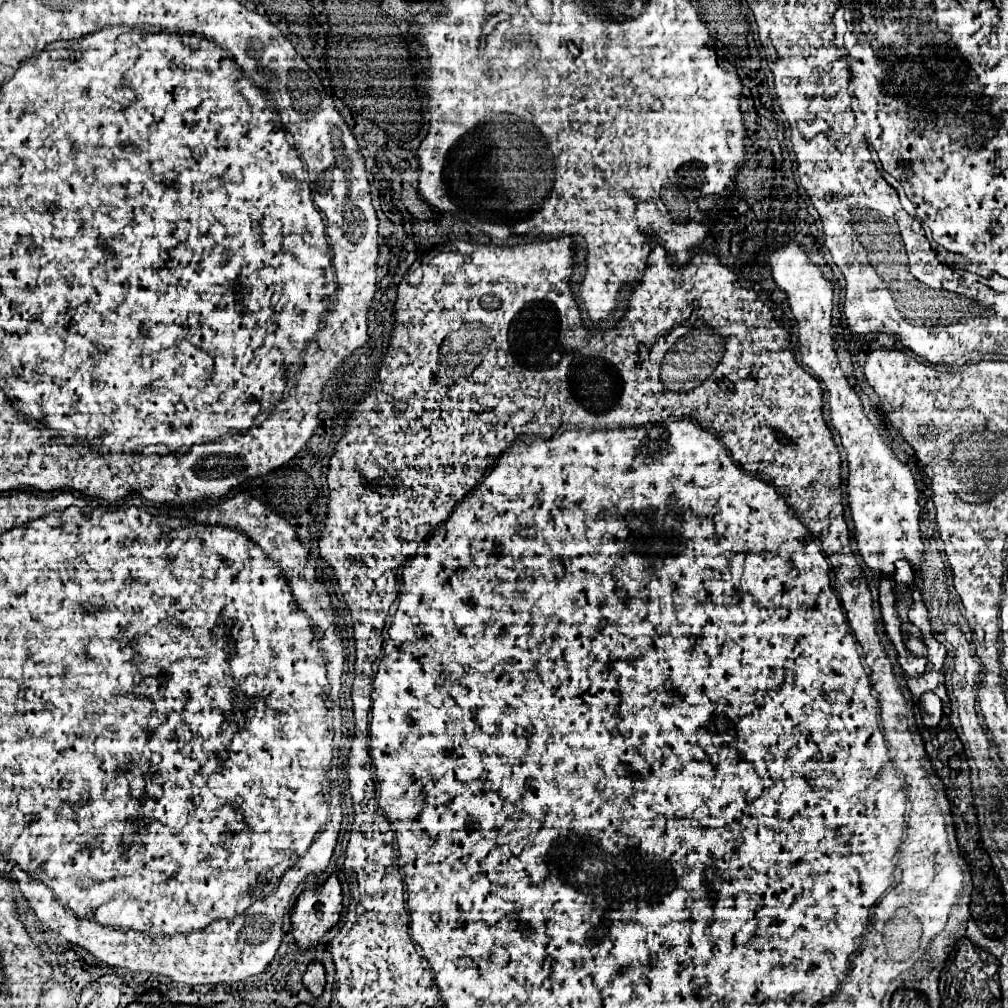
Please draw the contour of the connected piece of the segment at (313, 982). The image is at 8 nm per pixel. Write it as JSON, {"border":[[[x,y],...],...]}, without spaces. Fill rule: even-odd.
{"border":[[[312,962],[302,978],[306,990],[314,996],[314,998],[320,998],[322,992],[324,992],[324,984],[326,984],[326,974],[324,974],[324,968],[320,962]]]}

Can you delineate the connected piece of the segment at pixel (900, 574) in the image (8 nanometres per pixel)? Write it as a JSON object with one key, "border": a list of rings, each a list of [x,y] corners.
{"border":[[[900,560],[896,562],[896,576],[894,576],[896,582],[912,582],[914,580],[914,572],[912,568],[908,566],[906,560]]]}

